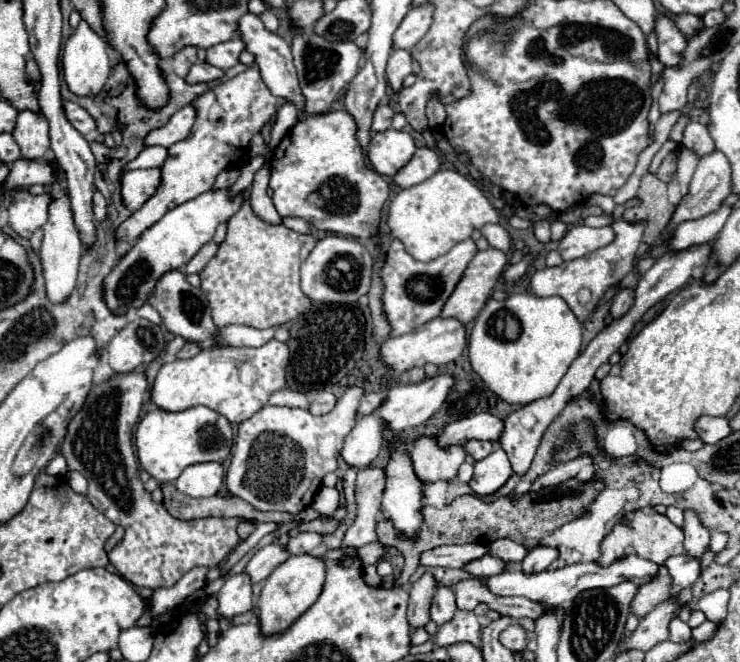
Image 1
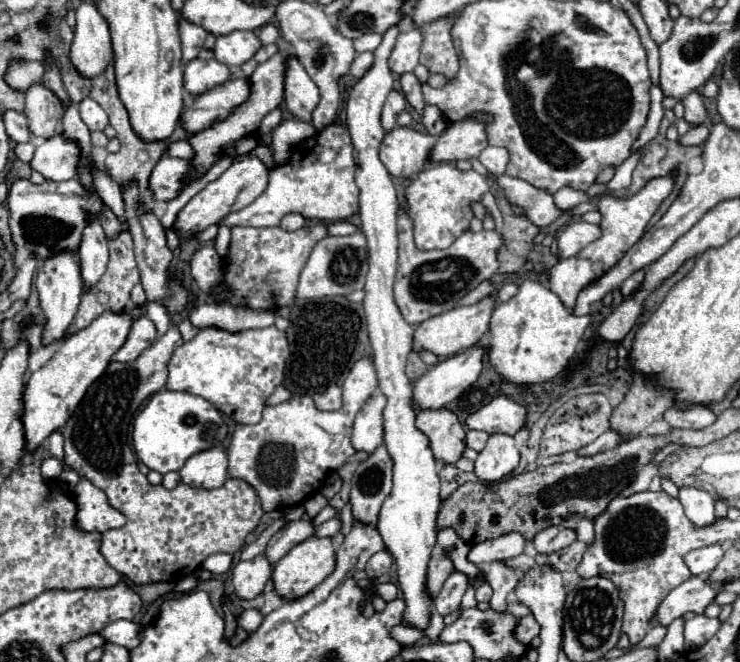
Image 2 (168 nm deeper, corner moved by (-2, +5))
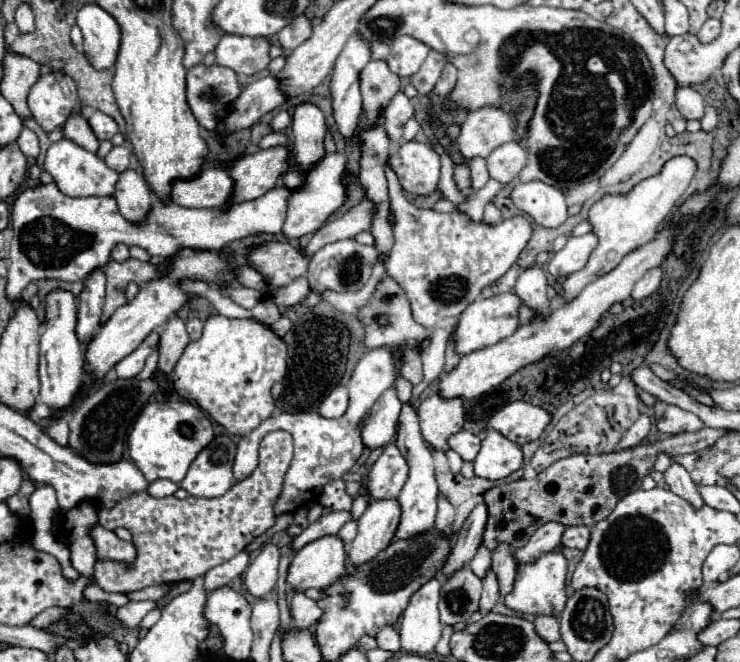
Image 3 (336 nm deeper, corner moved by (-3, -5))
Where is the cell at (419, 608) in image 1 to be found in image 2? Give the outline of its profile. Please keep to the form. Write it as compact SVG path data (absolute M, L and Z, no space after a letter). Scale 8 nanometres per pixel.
M444 555L440 559L430 559L428 565L428 577L426 577L426 591L430 593L430 597L434 599L442 587L442 583L446 581L446 577L454 571L452 561Z

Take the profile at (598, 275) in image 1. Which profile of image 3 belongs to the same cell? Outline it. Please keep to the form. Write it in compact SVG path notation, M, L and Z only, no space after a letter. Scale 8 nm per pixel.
M677 155L677 157L671 157L661 167L661 171L657 175L643 179L629 193L625 193L625 195L605 195L605 197L601 197L601 201L593 203L591 209L589 209L589 223L593 227L593 233L599 239L599 245L591 253L587 267L565 279L563 299L565 301L575 299L577 293L581 293L581 289L587 283L597 279L599 275L613 271L627 253L631 253L633 249L653 241L659 233L661 223L671 215L679 197L685 193L687 185L691 183L691 179L695 175L695 171L697 171L697 163L691 157Z

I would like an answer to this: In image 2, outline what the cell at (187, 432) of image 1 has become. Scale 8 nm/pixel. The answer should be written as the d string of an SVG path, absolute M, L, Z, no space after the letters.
M158 391L150 397L148 405L138 413L134 421L134 433L132 433L132 445L136 449L138 459L152 471L158 473L170 473L180 471L180 467L186 463L188 457L194 453L200 453L202 449L212 449L214 445L222 445L228 435L228 425L222 419L222 413L206 399L190 393L178 393L178 391Z

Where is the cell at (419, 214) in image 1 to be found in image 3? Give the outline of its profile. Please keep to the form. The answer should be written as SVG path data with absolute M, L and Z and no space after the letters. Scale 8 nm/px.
M475 157L469 161L469 167L471 167L471 179L473 179L473 187L475 189L481 189L487 179L489 179L489 171L487 171L487 163L483 157Z

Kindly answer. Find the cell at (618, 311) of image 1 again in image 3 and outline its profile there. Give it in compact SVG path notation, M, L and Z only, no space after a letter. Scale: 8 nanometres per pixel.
M655 267L655 269L647 271L647 273L635 283L631 297L633 297L635 301L649 297L653 291L657 291L657 287L659 287L659 283L661 283L661 277L663 277L663 269L661 269L661 267Z

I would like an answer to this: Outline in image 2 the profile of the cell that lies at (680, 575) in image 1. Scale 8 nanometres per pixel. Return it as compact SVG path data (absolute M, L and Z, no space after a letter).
M710 545L710 547L690 551L684 557L684 561L692 575L710 575L714 571L714 567L720 563L722 555L724 555L724 551L720 549L720 545Z

